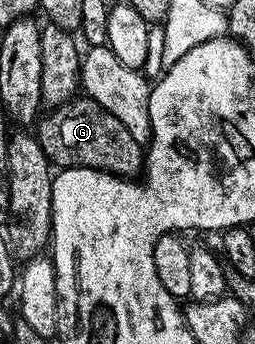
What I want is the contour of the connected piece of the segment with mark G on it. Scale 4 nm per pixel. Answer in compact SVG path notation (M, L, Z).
M75 96L64 105L53 107L49 113L37 123L36 137L55 167L92 168L119 176L134 176L137 170L139 173L144 162L143 143L112 112L100 108L100 104L88 97Z

